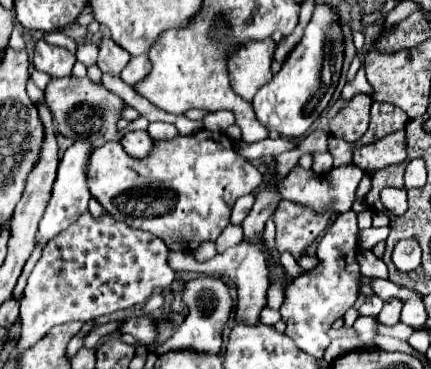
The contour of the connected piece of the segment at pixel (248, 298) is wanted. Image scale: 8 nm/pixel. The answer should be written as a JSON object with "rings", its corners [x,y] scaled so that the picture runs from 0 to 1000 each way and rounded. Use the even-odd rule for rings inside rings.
{"rings":[[[603,637],[594,648],[561,648],[552,664],[534,669],[520,686],[506,686],[487,707],[459,713],[445,691],[445,680],[394,680],[390,713],[404,734],[450,734],[450,740],[478,740],[478,745],[524,745],[534,762],[552,778],[552,832],[548,832],[548,875],[603,875],[603,843],[617,827],[617,789],[622,789],[622,718],[617,718],[617,686],[608,669]]]}

